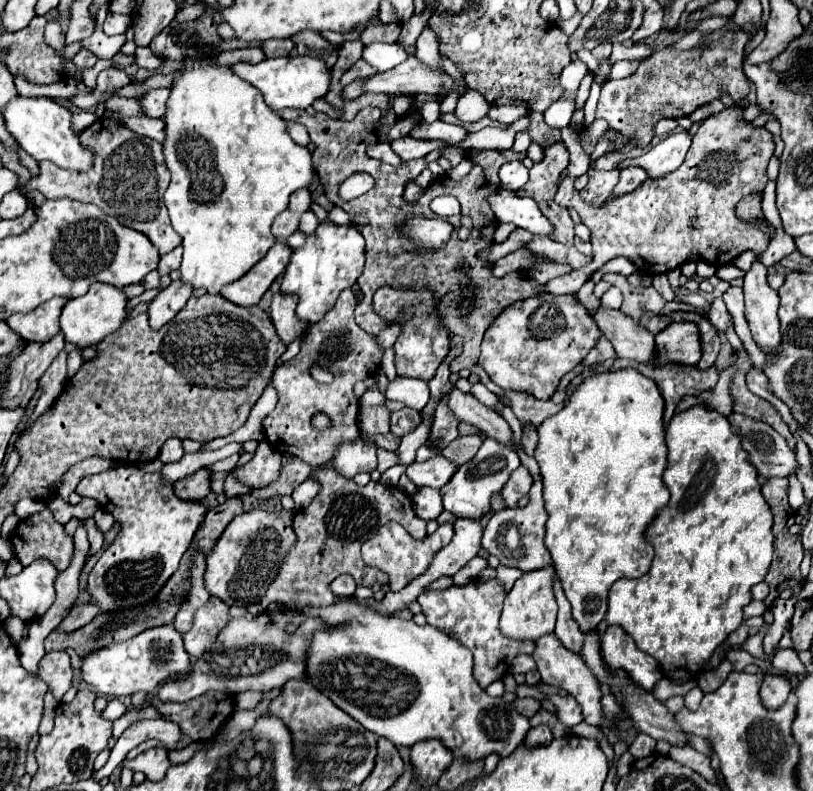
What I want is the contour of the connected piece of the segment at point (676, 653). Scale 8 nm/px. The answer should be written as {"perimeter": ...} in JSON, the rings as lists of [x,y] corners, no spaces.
{"perimeter":[[[694,405],[686,411],[680,411],[676,413],[668,427],[666,427],[666,445],[668,445],[668,469],[664,471],[664,481],[666,481],[666,487],[670,489],[670,503],[668,507],[664,507],[664,511],[656,517],[656,521],[650,525],[648,529],[648,541],[654,545],[654,559],[652,559],[652,567],[646,575],[638,577],[638,579],[620,579],[612,585],[610,589],[610,595],[608,595],[608,615],[606,615],[606,621],[608,625],[620,625],[624,627],[624,631],[636,641],[638,649],[642,649],[644,653],[656,657],[656,661],[660,663],[662,671],[664,673],[670,673],[666,677],[678,677],[674,673],[678,671],[686,671],[690,677],[694,677],[700,669],[702,669],[702,663],[714,653],[714,649],[732,633],[736,631],[744,617],[742,617],[742,607],[748,605],[752,601],[750,597],[750,587],[764,581],[768,569],[770,569],[770,563],[772,563],[772,555],[774,555],[774,543],[776,543],[776,537],[772,533],[772,525],[774,525],[774,515],[768,507],[768,503],[764,501],[764,495],[760,491],[760,483],[758,483],[758,471],[756,467],[750,463],[748,459],[748,453],[744,453],[742,449],[742,443],[740,443],[740,435],[736,435],[732,431],[732,425],[728,421],[728,417],[720,415],[716,409],[708,409],[704,405]]]}

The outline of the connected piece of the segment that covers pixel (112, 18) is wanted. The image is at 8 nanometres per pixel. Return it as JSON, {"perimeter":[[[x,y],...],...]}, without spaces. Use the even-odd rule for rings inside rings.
{"perimeter":[[[108,13],[103,24],[103,31],[106,35],[114,36],[124,33],[132,26],[132,17],[125,14]]]}

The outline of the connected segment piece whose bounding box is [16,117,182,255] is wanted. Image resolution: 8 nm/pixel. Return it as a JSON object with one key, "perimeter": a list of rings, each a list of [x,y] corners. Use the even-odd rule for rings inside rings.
{"perimeter":[[[100,117],[88,129],[84,129],[80,133],[80,141],[96,149],[96,161],[88,173],[72,173],[68,169],[52,165],[50,161],[40,161],[40,173],[32,175],[26,185],[18,183],[16,189],[20,193],[30,193],[38,189],[46,195],[46,199],[68,197],[80,203],[92,203],[100,207],[106,215],[116,217],[120,225],[144,233],[160,251],[160,255],[172,251],[172,247],[178,247],[182,239],[172,229],[164,203],[164,191],[170,183],[170,173],[162,153],[162,143],[140,137],[138,133],[130,131],[128,127],[124,129],[124,125],[108,117]]]}

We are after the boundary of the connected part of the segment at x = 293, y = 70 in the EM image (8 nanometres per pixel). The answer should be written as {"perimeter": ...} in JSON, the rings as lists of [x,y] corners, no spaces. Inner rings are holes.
{"perimeter":[[[306,55],[306,57],[276,57],[276,59],[264,59],[256,65],[250,65],[248,61],[238,61],[232,65],[232,71],[242,77],[244,81],[258,87],[264,95],[264,101],[270,109],[280,111],[286,107],[298,107],[306,109],[312,105],[314,99],[324,97],[330,85],[330,71],[324,65],[322,59]]]}

